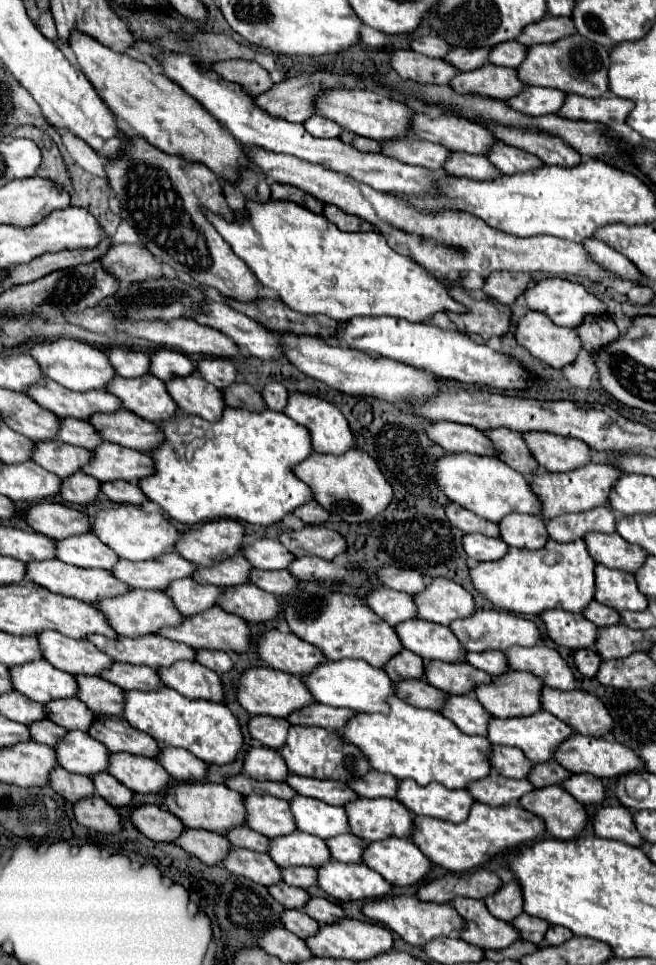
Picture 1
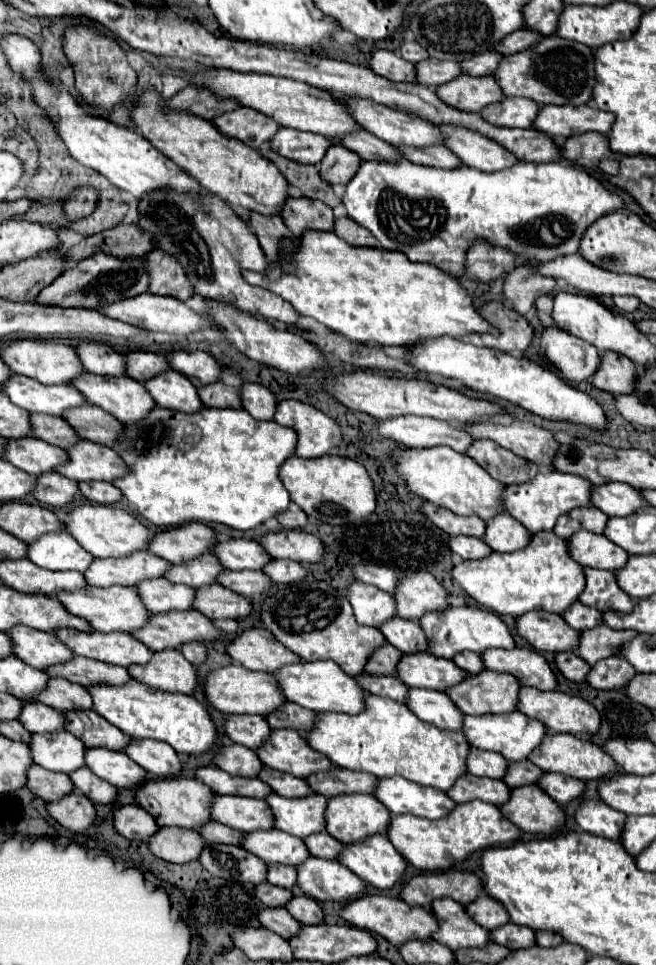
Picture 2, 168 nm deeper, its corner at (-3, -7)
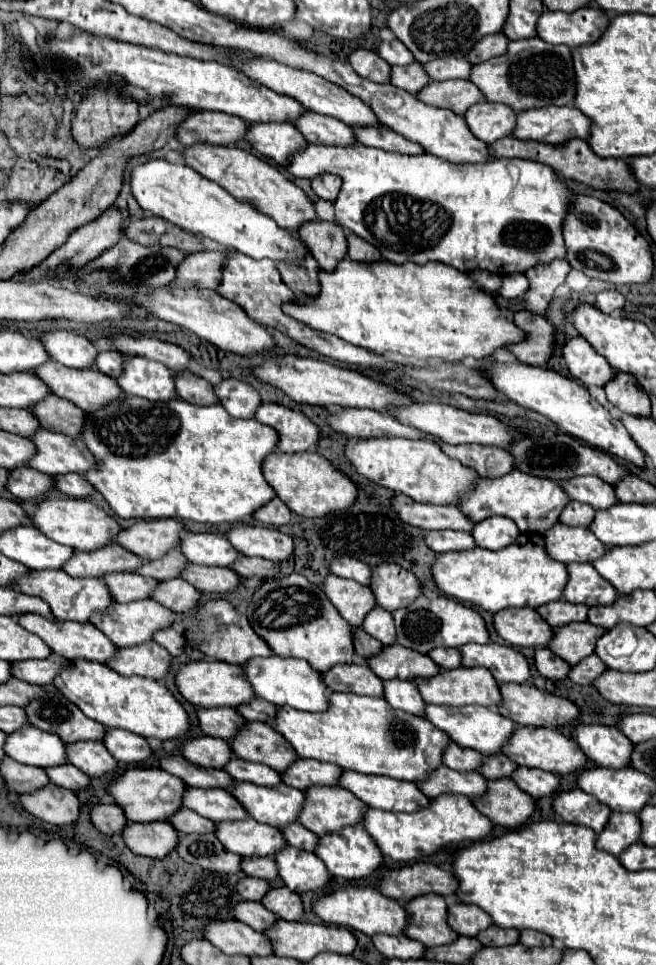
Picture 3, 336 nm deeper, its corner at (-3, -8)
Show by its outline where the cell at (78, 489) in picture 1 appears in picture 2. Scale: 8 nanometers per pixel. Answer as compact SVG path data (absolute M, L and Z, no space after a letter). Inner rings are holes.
M58 472L46 474L38 478L38 486L34 490L34 496L38 502L48 506L68 506L76 494L80 492L78 482L70 480Z

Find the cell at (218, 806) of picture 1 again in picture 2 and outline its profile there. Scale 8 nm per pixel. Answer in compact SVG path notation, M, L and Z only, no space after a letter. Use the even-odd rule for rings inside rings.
M164 778L164 780L148 780L144 786L136 790L136 804L146 808L160 826L180 826L188 830L200 830L206 826L212 816L212 804L214 804L216 792L202 784L200 780L190 780L190 778Z

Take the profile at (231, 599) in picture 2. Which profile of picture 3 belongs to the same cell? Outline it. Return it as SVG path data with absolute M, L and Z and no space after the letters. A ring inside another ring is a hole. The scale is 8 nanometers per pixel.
M180 577L160 581L158 587L150 593L152 601L162 603L164 607L168 607L176 613L194 611L194 607L198 607L198 603L200 603L200 597L202 595L198 593L198 589Z

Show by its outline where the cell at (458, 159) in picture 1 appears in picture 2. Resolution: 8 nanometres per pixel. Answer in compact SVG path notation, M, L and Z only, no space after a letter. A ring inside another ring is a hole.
M398 146L402 148L404 156L414 162L414 164L422 164L422 166L434 166L434 168L458 168L464 166L462 160L458 160L454 154L450 154L450 150L446 146L434 146L430 150L406 150L406 146Z

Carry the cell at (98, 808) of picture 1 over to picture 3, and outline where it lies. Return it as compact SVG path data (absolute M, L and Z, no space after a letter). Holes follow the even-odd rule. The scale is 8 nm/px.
M46 785L32 793L20 795L20 805L34 817L52 825L70 825L78 819L78 797L58 785Z

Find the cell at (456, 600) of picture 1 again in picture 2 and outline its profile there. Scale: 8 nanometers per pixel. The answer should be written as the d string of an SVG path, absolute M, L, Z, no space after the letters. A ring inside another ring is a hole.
M412 574L410 578L402 578L394 598L398 604L398 616L404 620L420 620L428 612L442 612L450 606L446 588L432 574Z

